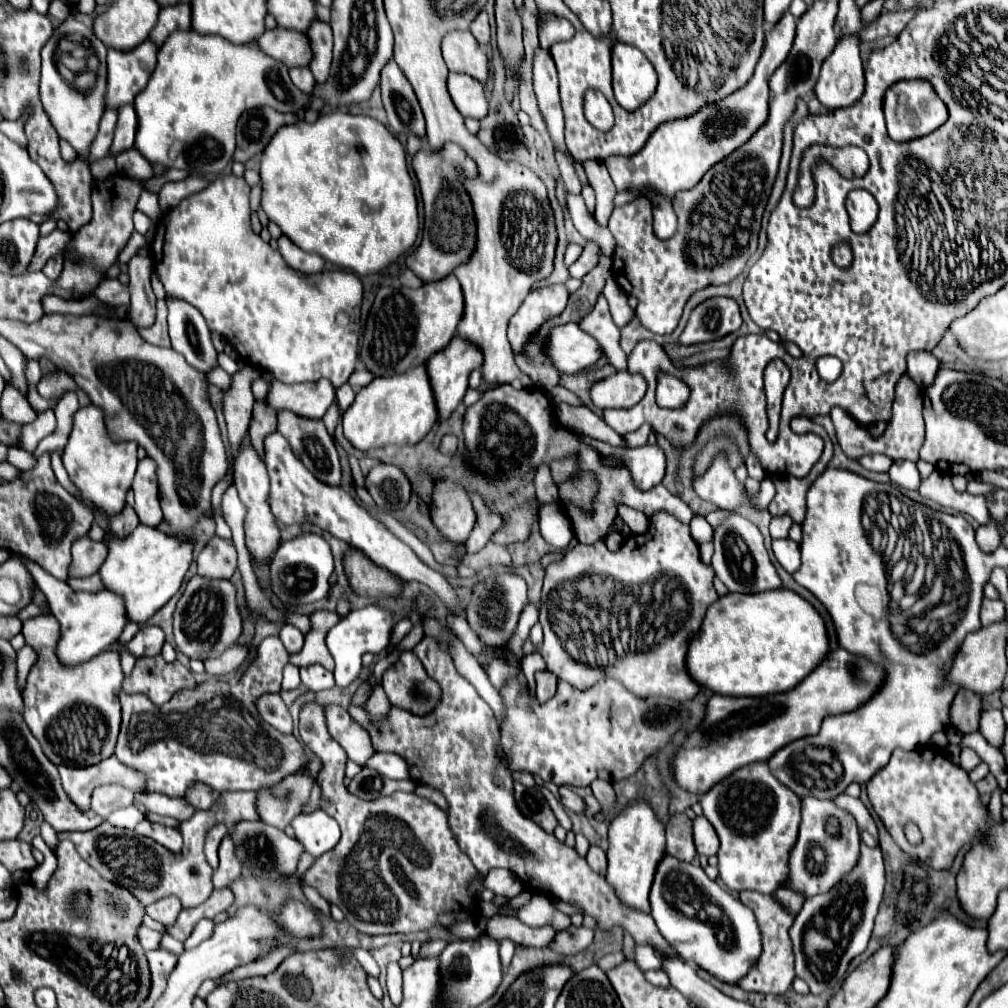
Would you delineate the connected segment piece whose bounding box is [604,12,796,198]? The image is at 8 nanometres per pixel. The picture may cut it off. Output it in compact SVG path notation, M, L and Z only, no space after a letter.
M784 12L778 24L766 34L764 52L756 64L754 76L746 86L738 88L720 102L702 106L698 112L682 120L664 122L662 126L658 126L658 130L654 130L654 134L638 154L630 158L608 158L604 164L616 184L616 190L642 190L644 186L650 186L650 190L672 198L676 192L696 186L706 170L726 158L732 150L738 150L742 144L746 144L752 134L768 120L768 82L776 68L786 60L794 36L794 16L790 12Z

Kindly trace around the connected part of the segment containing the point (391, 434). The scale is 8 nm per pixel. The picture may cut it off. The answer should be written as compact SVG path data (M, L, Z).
M426 364L414 366L402 374L378 376L368 386L364 386L354 404L344 412L344 436L358 450L380 448L386 444L396 446L414 446L418 444L438 422L438 408Z

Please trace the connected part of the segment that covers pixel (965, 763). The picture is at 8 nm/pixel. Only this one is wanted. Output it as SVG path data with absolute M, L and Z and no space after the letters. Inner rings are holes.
M962 748L960 750L960 760L962 760L962 768L964 770L972 770L972 768L976 768L982 762L980 756L974 750L970 750L970 748Z

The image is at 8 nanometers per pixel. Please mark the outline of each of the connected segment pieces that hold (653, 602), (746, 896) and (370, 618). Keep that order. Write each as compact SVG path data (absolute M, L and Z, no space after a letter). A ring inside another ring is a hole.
M658 510L658 512L652 514L650 528L648 528L646 534L642 534L642 536L626 536L622 546L616 552L610 552L606 548L604 540L598 540L598 542L594 542L590 546L578 544L576 548L566 550L562 560L556 560L556 562L552 562L546 567L541 592L538 621L542 624L542 630L544 630L544 644L540 646L540 652L542 652L542 658L546 662L546 668L554 670L554 674L558 674L562 680L566 680L572 686L578 686L582 690L586 686L592 686L600 678L608 676L608 678L620 680L626 688L630 688L640 698L666 696L666 698L674 698L674 700L680 700L680 702L686 702L686 700L694 698L700 692L700 684L694 682L690 678L688 670L686 670L686 652L688 652L690 640L696 636L696 632L702 626L706 608L712 602L718 600L718 594L714 590L712 580L714 580L714 570L712 570L712 566L708 566L708 564L704 564L700 560L700 550L698 550L698 544L694 542L694 538L690 536L690 526L682 524L670 512L664 512L664 510ZM593 575L608 576L608 578L618 580L622 584L638 584L638 586L646 584L648 586L648 590L646 590L646 610L640 610L640 612L636 612L632 616L630 616L630 612L626 614L628 626L630 626L626 630L632 632L632 638L630 640L612 642L612 650L614 652L606 650L606 656L604 656L604 650L602 650L602 654L598 652L598 638L588 638L586 640L584 634L580 638L572 638L566 632L568 626L554 626L554 604L552 604L554 600L552 600L550 590L554 590L559 584L574 582L582 578L582 576Z
M744 890L744 892L740 892L740 902L756 912L758 926L762 930L762 944L764 944L758 966L754 966L754 970L750 970L750 974L744 978L740 988L742 990L758 988L758 990L748 990L748 992L762 992L762 994L784 994L792 986L792 980L796 978L794 952L792 952L792 942L788 938L788 930L794 924L794 914L788 908L784 908L778 900L774 900L770 894L758 894L758 892Z
M370 604L366 608L360 610L352 610L346 618L342 618L334 628L330 628L328 636L326 636L326 646L330 650L330 654L336 660L336 670L334 670L334 678L336 684L340 688L350 686L362 672L362 656L366 652L370 654L380 654L382 650L388 648L390 644L390 634L394 630L394 614L382 606Z

